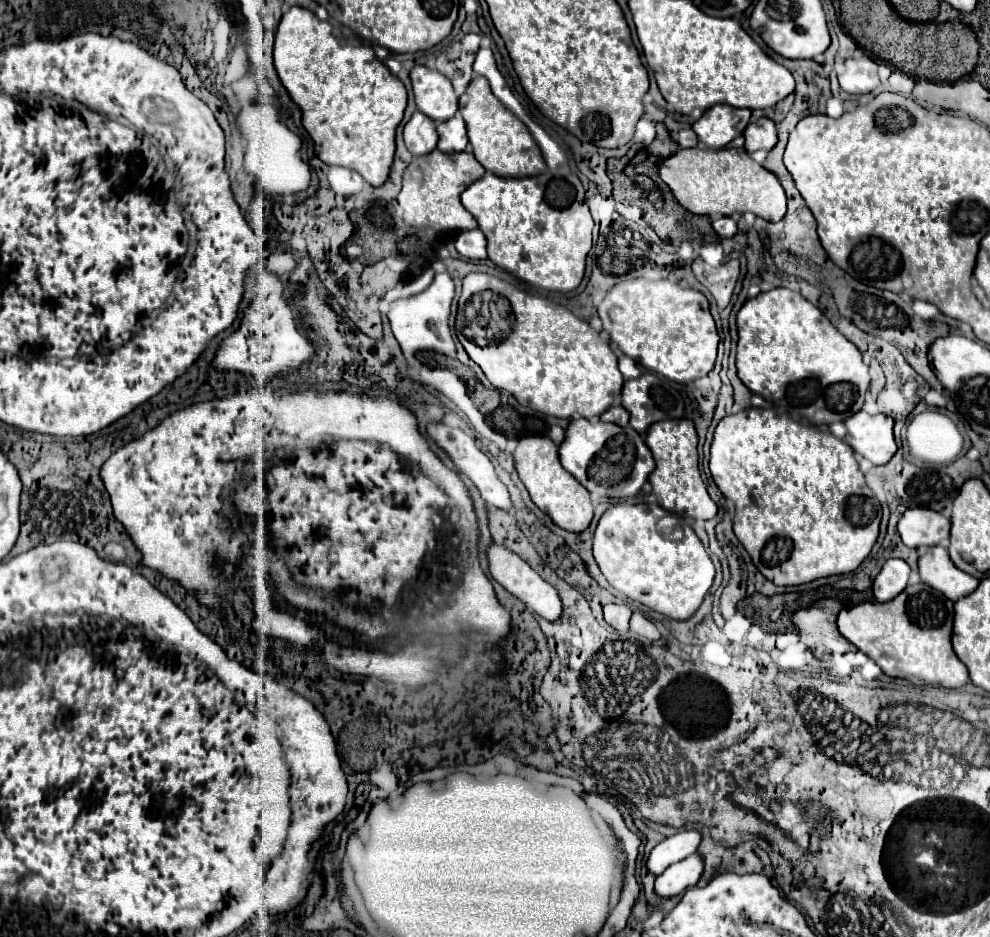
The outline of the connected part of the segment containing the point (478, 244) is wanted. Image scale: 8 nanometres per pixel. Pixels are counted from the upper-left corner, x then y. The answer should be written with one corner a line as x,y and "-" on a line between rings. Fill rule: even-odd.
480,229
462,231
456,239
456,251
466,259
486,259
486,237

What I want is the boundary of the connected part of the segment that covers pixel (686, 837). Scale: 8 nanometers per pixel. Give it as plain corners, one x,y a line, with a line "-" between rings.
688,829
688,831
678,831
672,837
666,837
662,843
658,843
648,857
648,869
654,875
660,875
666,867
672,863
678,863
692,855
702,841
702,835
698,829

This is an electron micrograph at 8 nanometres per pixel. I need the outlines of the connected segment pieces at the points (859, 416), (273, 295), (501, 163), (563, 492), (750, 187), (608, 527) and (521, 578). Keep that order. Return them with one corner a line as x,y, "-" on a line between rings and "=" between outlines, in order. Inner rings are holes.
858,411
850,419
846,419
844,425
848,429
844,441
874,465
886,465
894,457
898,447
892,435
892,417
=
264,261
256,267
258,287
256,295
246,309
246,315
236,333
226,337
218,349
214,365
218,369
232,369
240,373
252,373
258,381
266,381
270,375
278,371
292,371
292,367
300,365
302,361
312,357
314,345
306,337
296,331
296,313
290,311
288,303
284,301
284,285
278,281
274,273
268,273
=
474,77
460,97
460,115
466,121
468,139
478,163
500,177
534,177
546,173
546,163
526,125
514,117
490,91
484,77
=
542,435
522,437
514,451
514,465
532,501
538,505
538,509
548,513
558,527
572,533
582,533
590,525
594,515
590,493
562,467
558,457
558,447
550,437
542,437
=
678,149
662,161
658,175
672,189
678,203
696,215
754,213
766,221
780,221
786,215
786,193
778,177
758,165
746,149
=
656,503
612,505
598,521
594,559
608,583
626,597
670,619
690,619
712,585
714,563
690,525
682,527
684,537
680,541
662,537
658,521
666,515
=
492,543
488,549
488,561
490,561
490,573
494,581
498,581
506,591
510,591
514,597
518,597
532,613
540,615
546,621
556,621
562,615
562,599
558,591
546,583
526,561
522,561
516,553
508,551
506,547

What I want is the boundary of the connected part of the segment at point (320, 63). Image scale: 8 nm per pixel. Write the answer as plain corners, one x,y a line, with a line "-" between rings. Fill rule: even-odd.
292,7
276,31
274,65
302,111
302,125
314,141
316,157
360,173
372,187
386,183
396,153
396,127
406,109
406,87
376,57
372,45
346,37
340,27
320,21
304,7

